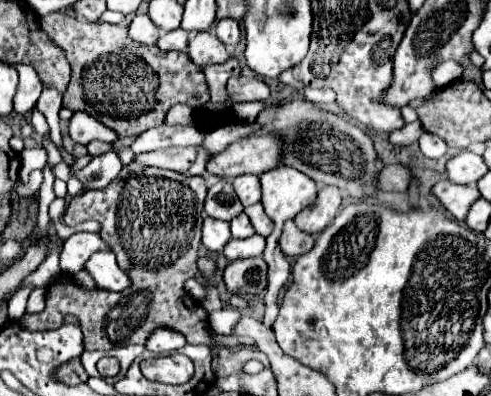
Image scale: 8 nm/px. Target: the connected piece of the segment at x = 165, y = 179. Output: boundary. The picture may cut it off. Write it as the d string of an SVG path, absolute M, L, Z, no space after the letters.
M135 161L131 165L131 177L117 177L105 189L83 191L71 199L63 215L69 227L87 219L101 223L101 237L113 247L119 267L131 277L131 289L121 293L105 293L95 289L95 293L87 293L87 289L79 289L73 279L63 279L61 275L49 285L47 307L41 313L29 313L21 317L23 329L55 329L61 327L63 315L73 313L81 321L85 351L97 351L115 349L129 343L145 345L155 325L171 325L171 329L179 329L179 333L187 337L187 343L203 343L213 351L213 367L217 377L239 373L249 359L259 359L265 367L269 367L267 355L257 347L217 347L207 327L205 309L183 289L183 283L197 275L195 261L197 249L201 245L201 223L205 215L203 201L207 195L205 179L157 167L135 165Z

